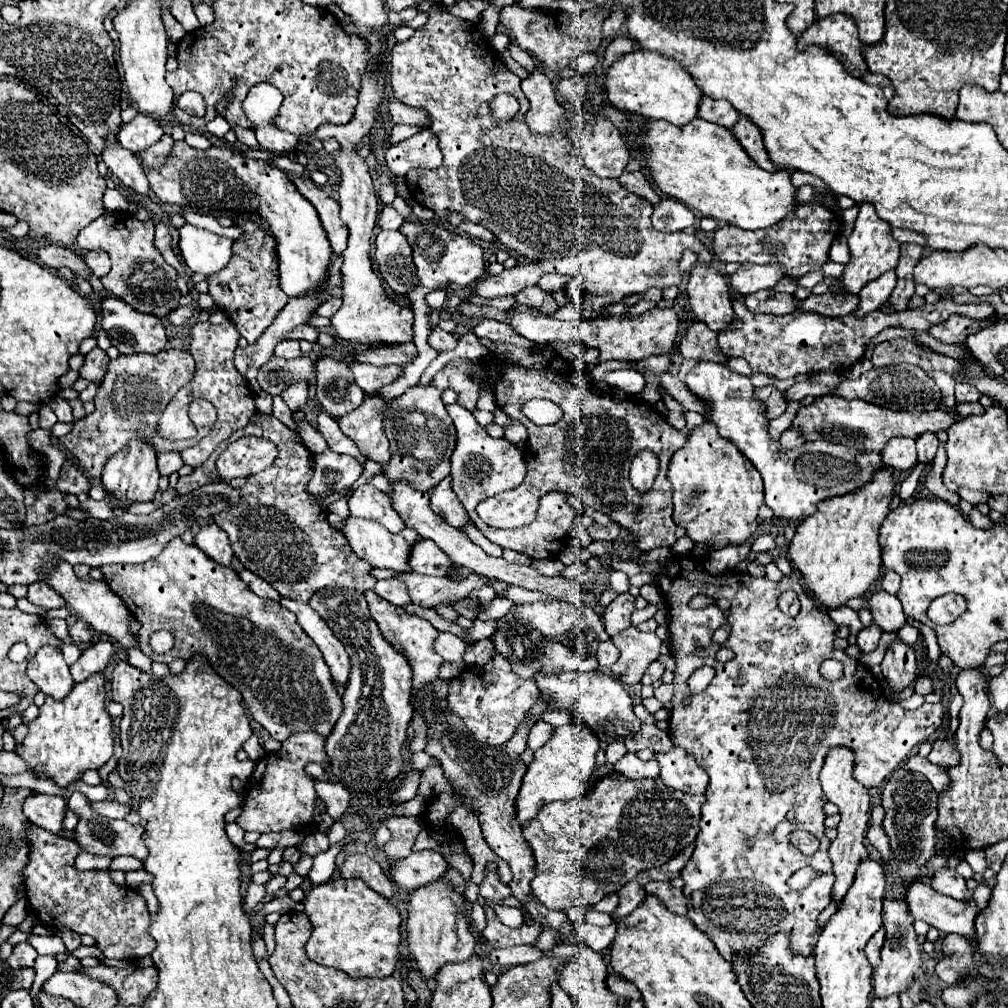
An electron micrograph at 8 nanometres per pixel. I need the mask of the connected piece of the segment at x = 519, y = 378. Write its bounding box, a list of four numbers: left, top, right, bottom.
[432,343,688,551]

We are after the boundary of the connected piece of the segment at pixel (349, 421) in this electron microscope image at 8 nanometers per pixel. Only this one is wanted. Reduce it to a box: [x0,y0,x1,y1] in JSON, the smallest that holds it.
[338,395,390,469]

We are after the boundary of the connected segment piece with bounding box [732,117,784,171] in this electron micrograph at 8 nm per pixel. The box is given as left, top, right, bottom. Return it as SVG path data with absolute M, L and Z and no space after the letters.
M746 117L738 119L738 123L732 129L732 135L738 139L738 143L750 155L750 159L754 159L758 163L758 167L762 167L766 171L780 171L780 169L784 169L784 167L774 165L768 159L768 153L766 153L766 149L762 145L762 135L758 133L758 129L754 129L754 125L750 125L750 121L746 121Z

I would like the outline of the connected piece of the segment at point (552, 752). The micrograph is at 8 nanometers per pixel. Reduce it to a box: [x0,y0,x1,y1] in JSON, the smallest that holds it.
[516,723,600,825]

